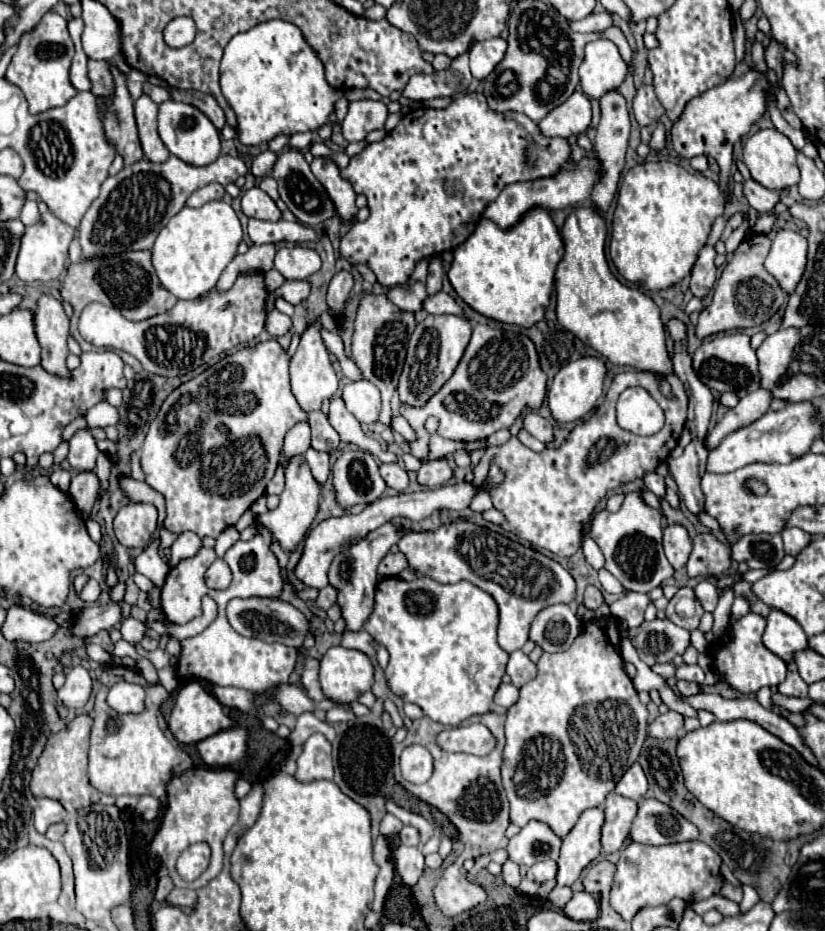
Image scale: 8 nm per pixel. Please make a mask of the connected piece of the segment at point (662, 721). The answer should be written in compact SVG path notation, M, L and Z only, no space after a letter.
M668 711L666 715L660 715L654 723L650 723L648 731L658 739L670 739L670 737L676 737L676 733L682 727L684 727L684 717L676 711Z

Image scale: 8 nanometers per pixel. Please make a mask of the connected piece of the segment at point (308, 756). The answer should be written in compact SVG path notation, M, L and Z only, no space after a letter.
M314 733L304 743L304 751L298 757L296 779L300 781L316 781L316 779L332 779L332 745L322 733Z

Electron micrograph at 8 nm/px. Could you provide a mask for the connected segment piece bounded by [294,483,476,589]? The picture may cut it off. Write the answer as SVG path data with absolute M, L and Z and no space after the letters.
M456 483L456 485L446 485L446 487L418 491L418 493L404 493L404 495L398 495L398 497L384 497L384 499L378 499L378 501L366 505L366 509L358 515L346 513L342 517L324 519L314 529L308 531L306 541L304 541L302 557L300 557L298 565L294 567L294 577L300 583L304 583L306 587L324 589L328 585L328 569L330 569L332 559L340 551L344 551L348 545L358 543L370 531L382 527L384 523L388 523L396 517L406 517L406 519L412 519L412 521L420 521L420 519L426 519L434 511L440 511L440 509L466 509L470 499L474 497L474 493L476 493L476 487L472 483Z

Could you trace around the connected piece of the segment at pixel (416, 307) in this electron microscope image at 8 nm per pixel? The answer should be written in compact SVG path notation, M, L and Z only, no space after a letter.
M414 281L412 285L396 285L396 287L390 287L386 291L386 297L396 305L400 307L402 311L420 311L422 309L422 299L428 297L426 293L426 287L424 283L420 281Z

